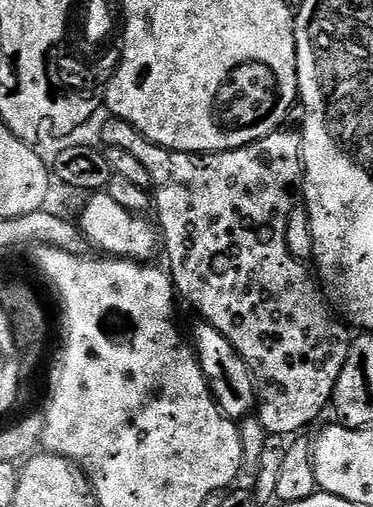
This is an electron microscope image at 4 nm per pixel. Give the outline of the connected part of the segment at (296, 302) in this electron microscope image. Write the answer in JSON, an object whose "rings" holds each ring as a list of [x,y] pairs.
{"rings":[[[112,120],[105,126],[102,141],[102,145],[107,148],[124,146],[128,154],[136,157],[147,169],[151,178],[150,185],[153,189],[155,188],[155,194],[153,190],[153,210],[155,206],[156,212],[159,213],[157,226],[161,231],[161,246],[164,251],[167,249],[168,264],[166,263],[166,265],[169,267],[171,281],[175,284],[178,297],[182,301],[184,298],[199,313],[198,317],[202,321],[209,323],[213,328],[217,328],[217,332],[221,332],[221,336],[225,336],[225,340],[229,340],[229,344],[233,344],[233,348],[237,348],[241,360],[245,360],[245,364],[249,364],[251,374],[258,383],[257,417],[266,433],[271,436],[295,434],[298,430],[305,429],[310,422],[317,421],[319,413],[326,406],[328,409],[329,403],[334,399],[335,385],[341,376],[341,368],[345,368],[345,360],[349,356],[353,341],[353,334],[350,334],[352,331],[349,329],[348,323],[337,317],[336,311],[329,305],[328,299],[325,297],[320,283],[313,277],[312,271],[310,269],[307,271],[308,267],[304,263],[298,262],[285,244],[285,224],[289,220],[289,212],[293,212],[297,208],[297,199],[303,189],[301,138],[296,131],[294,134],[293,131],[287,129],[280,128],[271,133],[269,137],[262,138],[260,142],[254,142],[251,146],[237,150],[226,150],[220,154],[182,154],[176,150],[167,150],[165,147],[158,146],[155,142],[150,142],[149,139],[144,138],[128,122],[118,120]]]}

